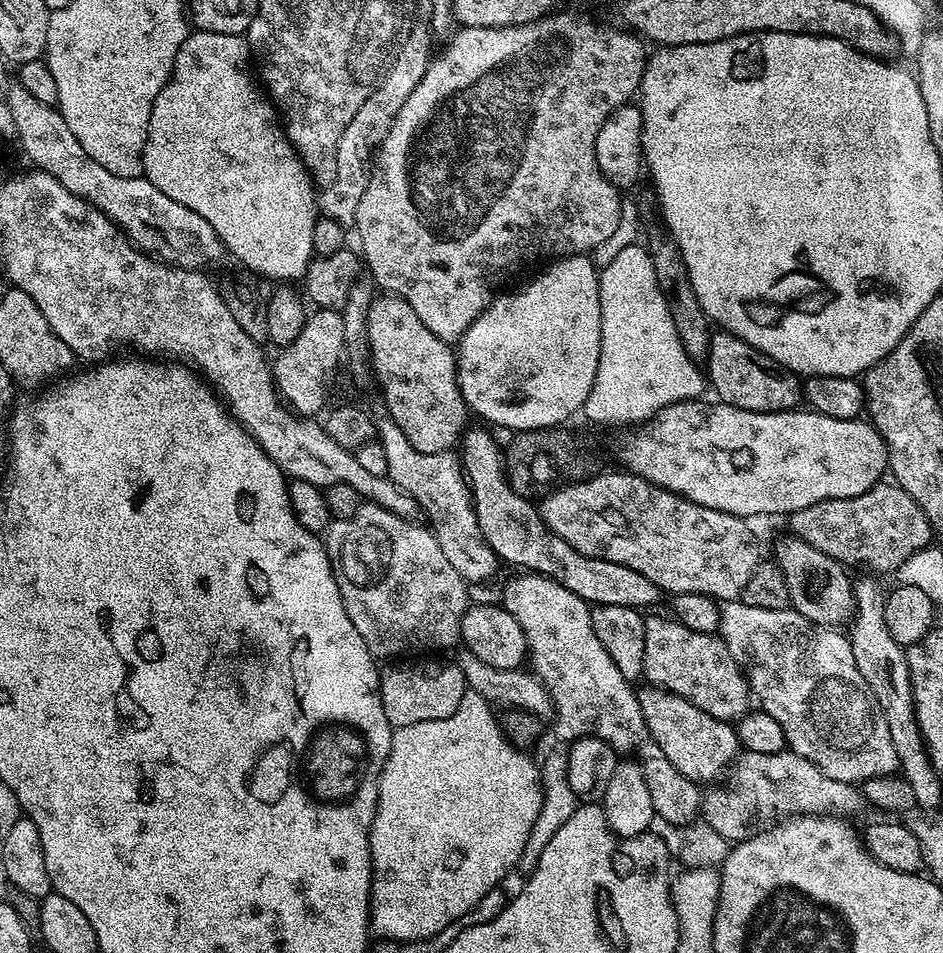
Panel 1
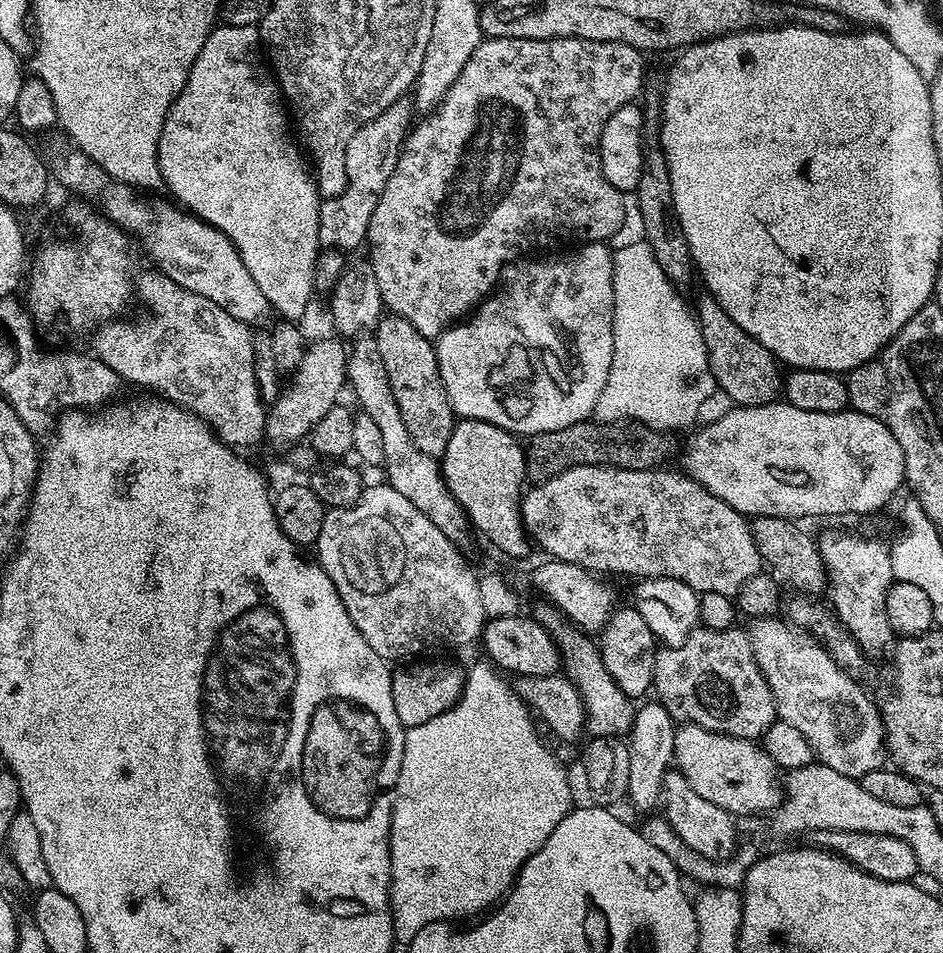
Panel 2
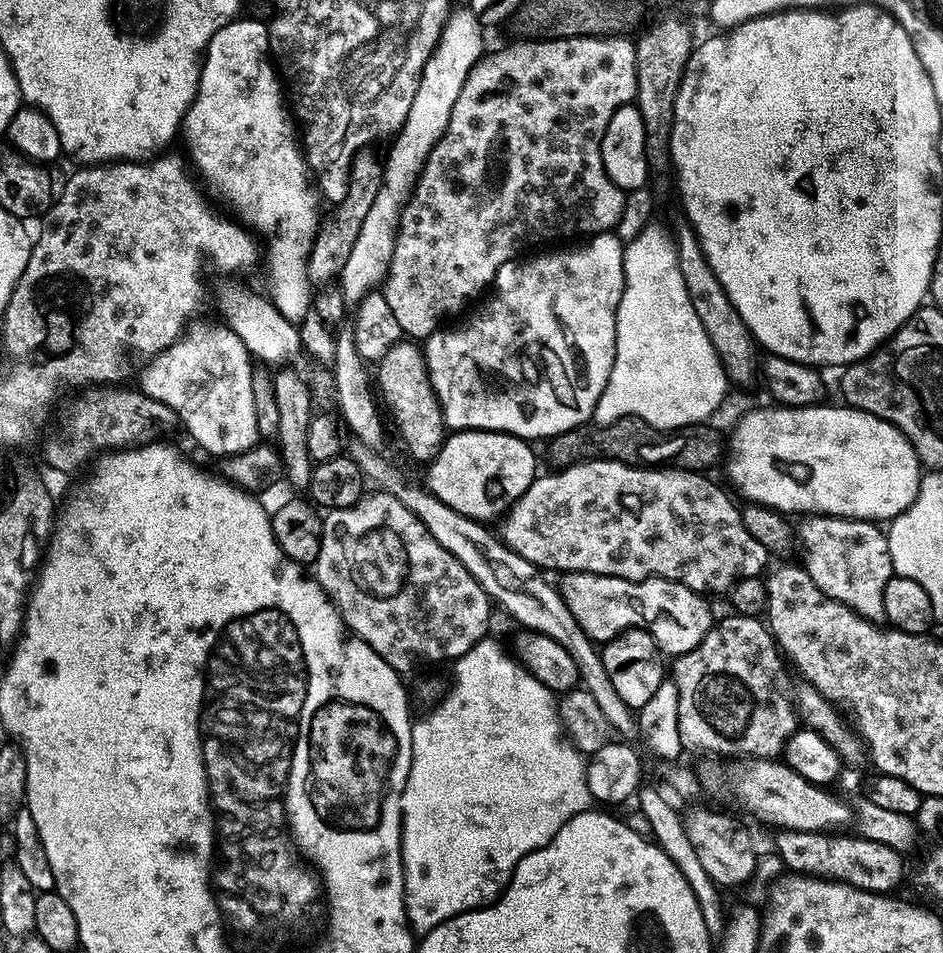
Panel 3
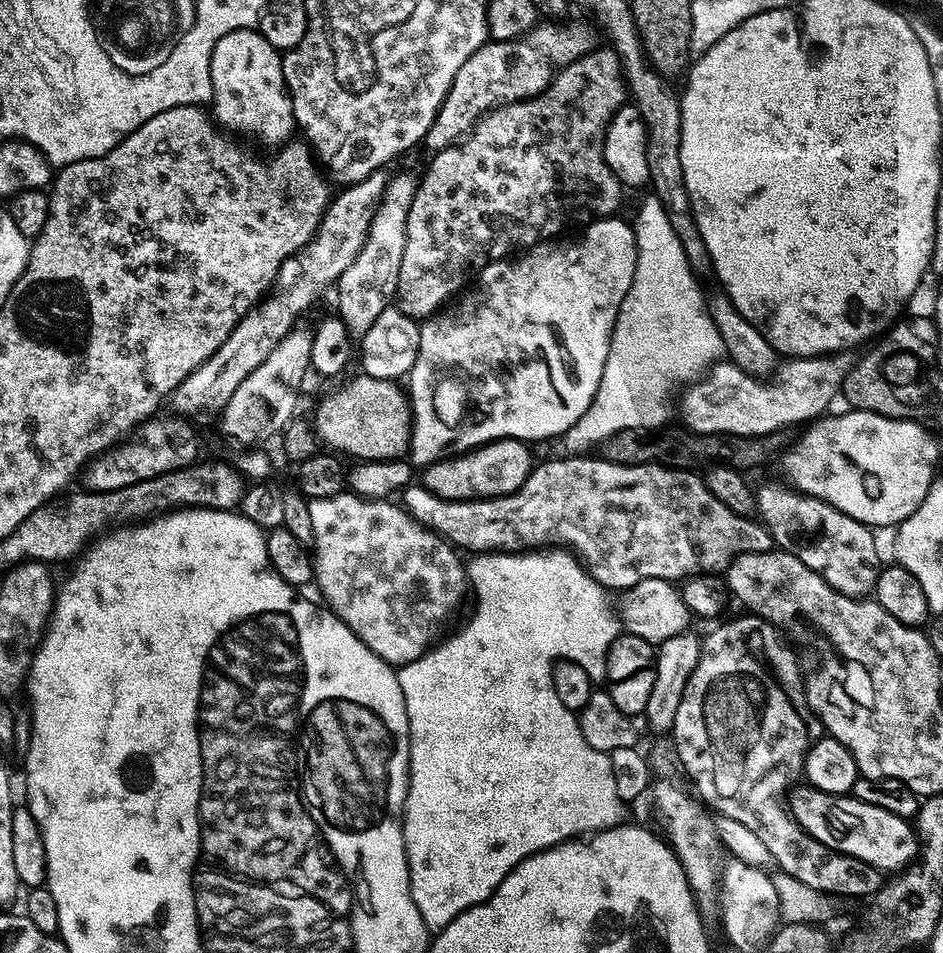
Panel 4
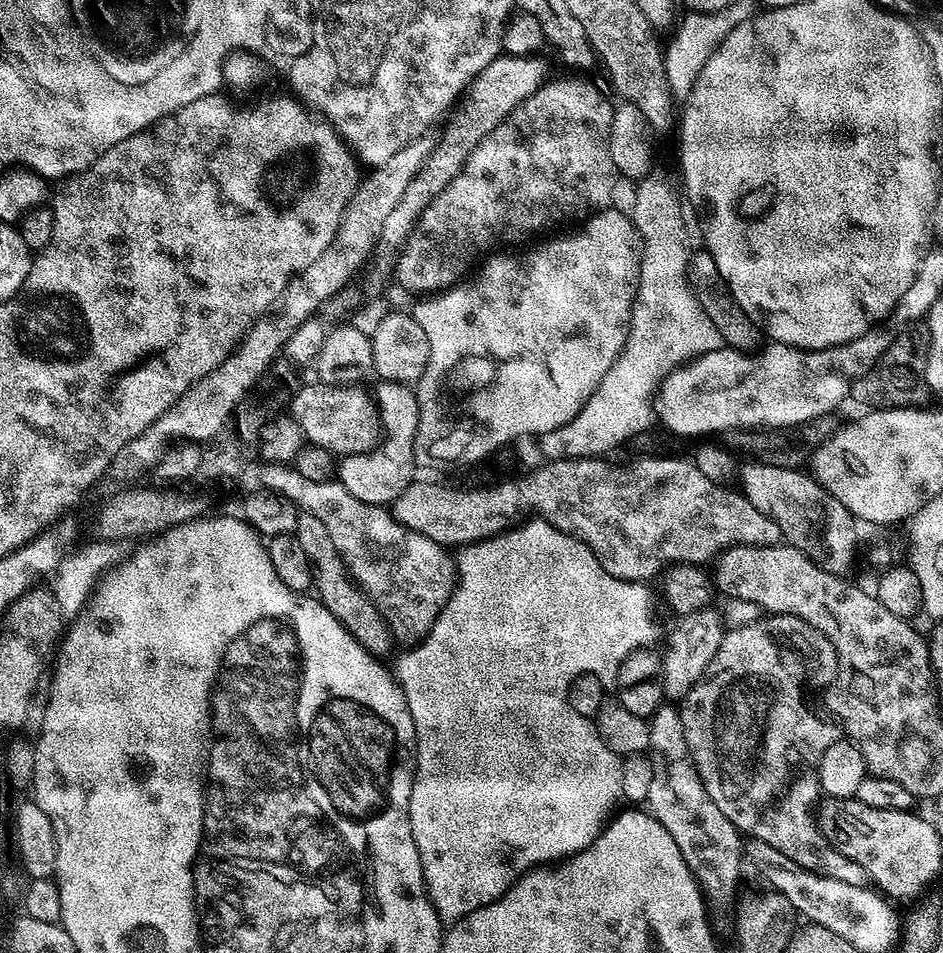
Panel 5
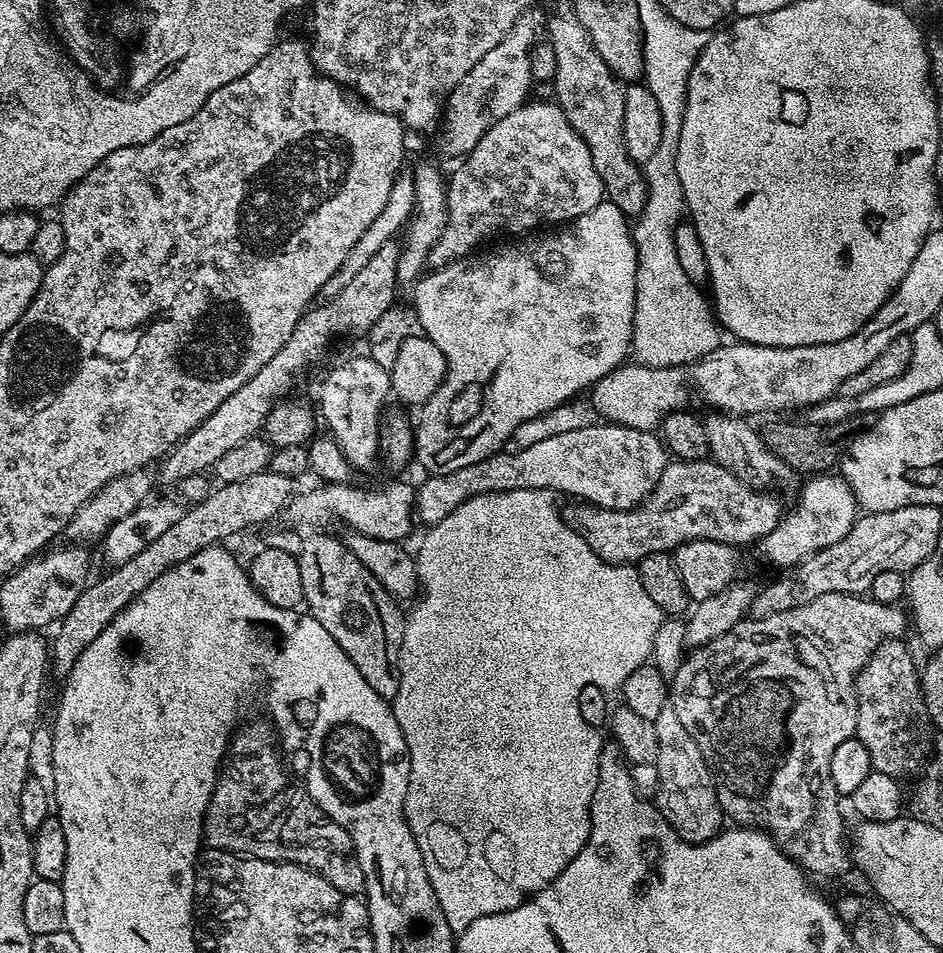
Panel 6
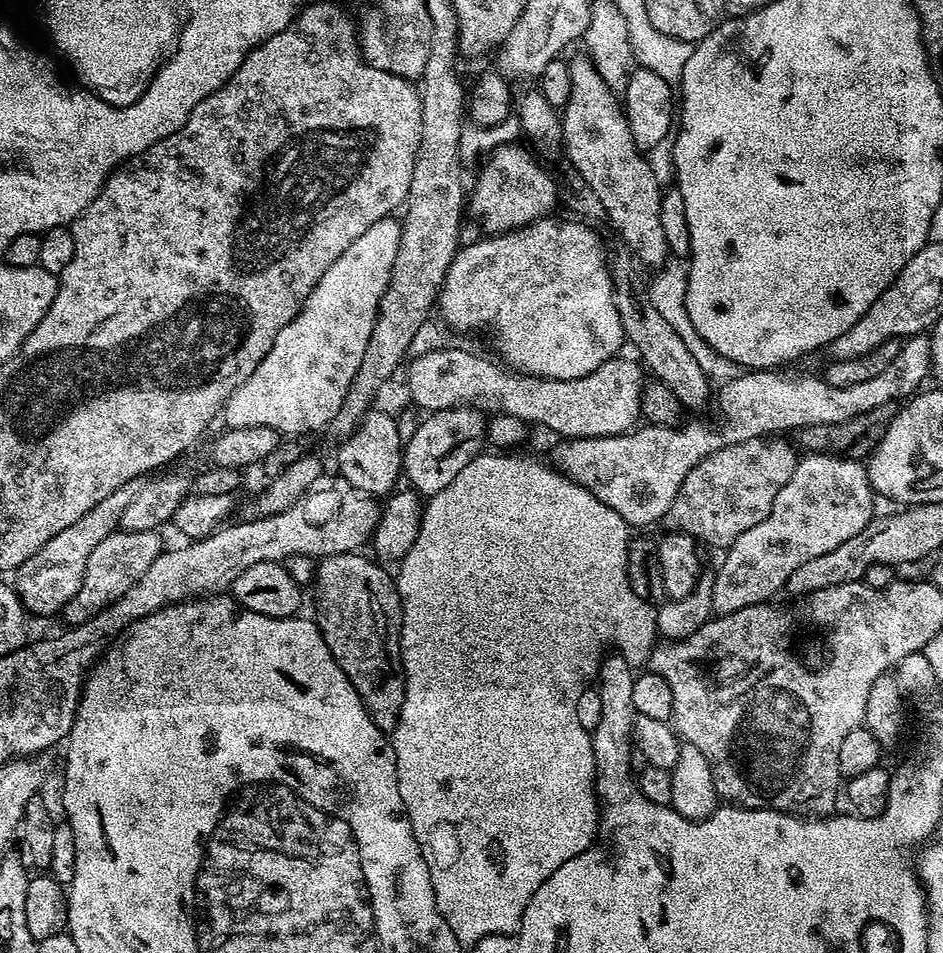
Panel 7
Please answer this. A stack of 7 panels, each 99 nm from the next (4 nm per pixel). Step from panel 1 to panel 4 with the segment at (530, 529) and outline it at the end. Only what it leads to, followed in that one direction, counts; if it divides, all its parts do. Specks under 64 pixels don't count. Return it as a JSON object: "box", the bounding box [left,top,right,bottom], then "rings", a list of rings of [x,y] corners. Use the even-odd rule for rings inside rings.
{"box":[422,440,534,501],"rings":[[[493,440],[471,452],[461,453],[447,460],[429,465],[423,472],[422,483],[432,493],[444,500],[462,501],[492,499],[508,496],[523,486],[534,467],[529,445],[520,440]]]}

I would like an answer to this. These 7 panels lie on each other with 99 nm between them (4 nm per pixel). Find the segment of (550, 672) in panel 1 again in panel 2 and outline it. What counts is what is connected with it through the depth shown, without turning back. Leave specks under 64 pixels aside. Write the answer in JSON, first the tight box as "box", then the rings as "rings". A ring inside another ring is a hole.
{"box":[538,607,634,738],"rings":[[[546,607],[548,608],[542,609],[538,614],[538,620],[548,630],[559,649],[563,675],[571,681],[572,687],[576,689],[576,693],[580,695],[580,700],[584,703],[587,731],[592,736],[613,738],[627,733],[632,726],[634,704],[629,696],[616,685],[614,678],[610,678],[600,657],[597,641],[580,628],[565,622],[555,607]]]}

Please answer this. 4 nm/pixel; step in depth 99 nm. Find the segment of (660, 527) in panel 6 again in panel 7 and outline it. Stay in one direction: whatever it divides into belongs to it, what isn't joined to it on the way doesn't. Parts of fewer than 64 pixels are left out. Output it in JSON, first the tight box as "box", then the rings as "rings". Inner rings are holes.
{"box":[670,438,798,550],"rings":[[[761,438],[727,444],[698,462],[698,466],[686,474],[672,503],[670,520],[676,523],[673,525],[687,536],[693,536],[697,542],[704,543],[705,540],[719,550],[727,550],[738,534],[746,534],[750,526],[758,526],[758,522],[770,514],[778,490],[790,482],[798,455],[797,449],[784,440],[787,439]]]}

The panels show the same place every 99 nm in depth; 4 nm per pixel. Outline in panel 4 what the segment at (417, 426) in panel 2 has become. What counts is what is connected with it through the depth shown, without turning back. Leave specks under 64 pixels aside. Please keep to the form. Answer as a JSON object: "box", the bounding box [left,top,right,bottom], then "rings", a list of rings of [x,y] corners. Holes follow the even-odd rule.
{"box":[314,374,412,462],"rings":[[[363,374],[357,376],[357,380],[352,381],[346,388],[338,389],[333,396],[328,397],[317,406],[316,416],[314,415],[316,433],[323,443],[325,440],[332,447],[329,449],[333,453],[343,454],[345,457],[357,456],[355,459],[360,462],[399,461],[409,451],[412,442],[410,397],[397,381],[379,380]]]}

